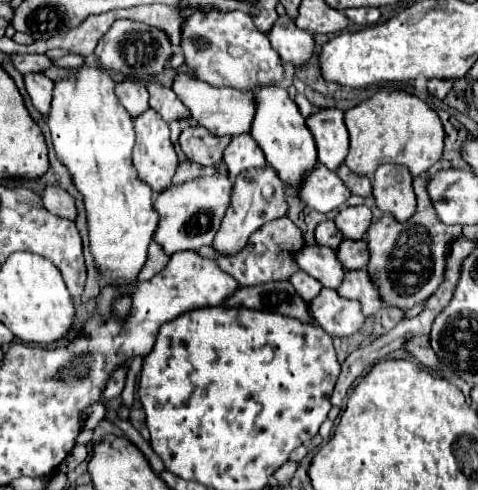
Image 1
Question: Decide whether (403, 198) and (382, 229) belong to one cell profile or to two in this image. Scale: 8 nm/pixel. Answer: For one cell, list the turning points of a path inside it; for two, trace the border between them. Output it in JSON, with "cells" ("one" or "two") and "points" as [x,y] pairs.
{"cells":"two","points":[[384,214],[391,214],[397,222],[407,222],[415,214],[416,196],[414,186],[412,185],[414,177]]}

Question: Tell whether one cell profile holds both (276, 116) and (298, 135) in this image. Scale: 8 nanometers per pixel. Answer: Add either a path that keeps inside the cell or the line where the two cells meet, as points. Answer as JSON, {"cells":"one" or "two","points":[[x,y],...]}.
{"cells":"one","points":[[277,130]]}

